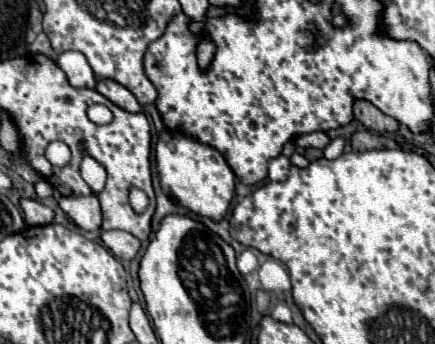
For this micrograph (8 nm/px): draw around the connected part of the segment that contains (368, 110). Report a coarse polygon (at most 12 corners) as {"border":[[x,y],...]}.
{"border":[[363,99],[355,101],[355,119],[379,133],[399,131],[393,117]]}

